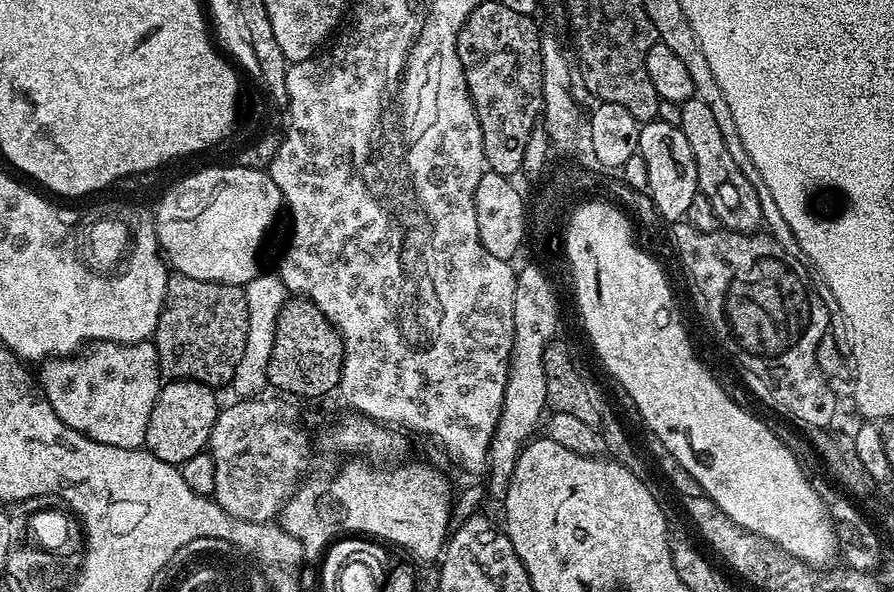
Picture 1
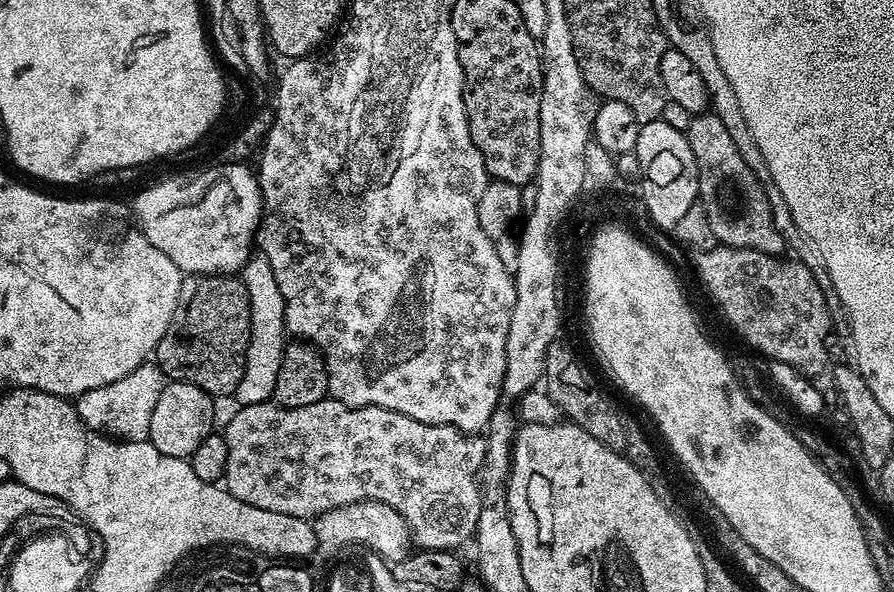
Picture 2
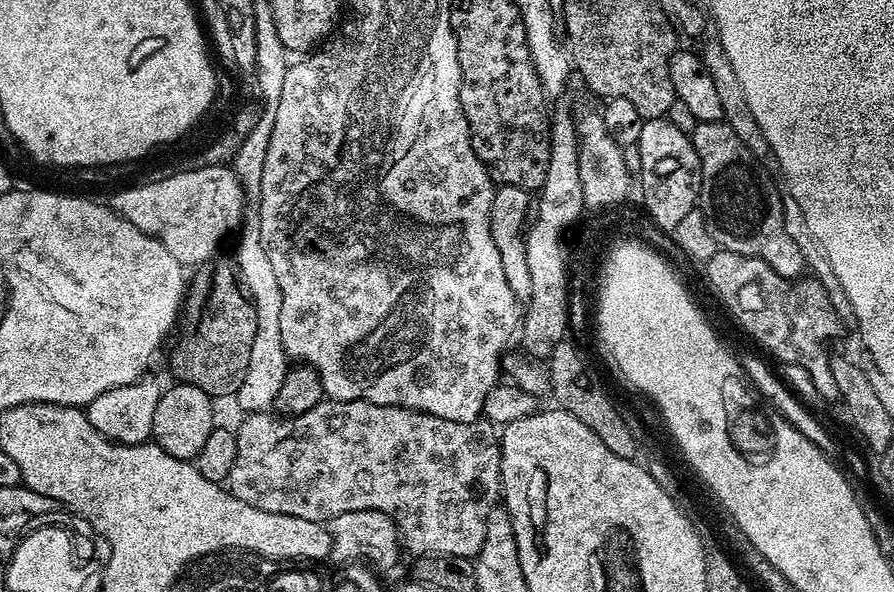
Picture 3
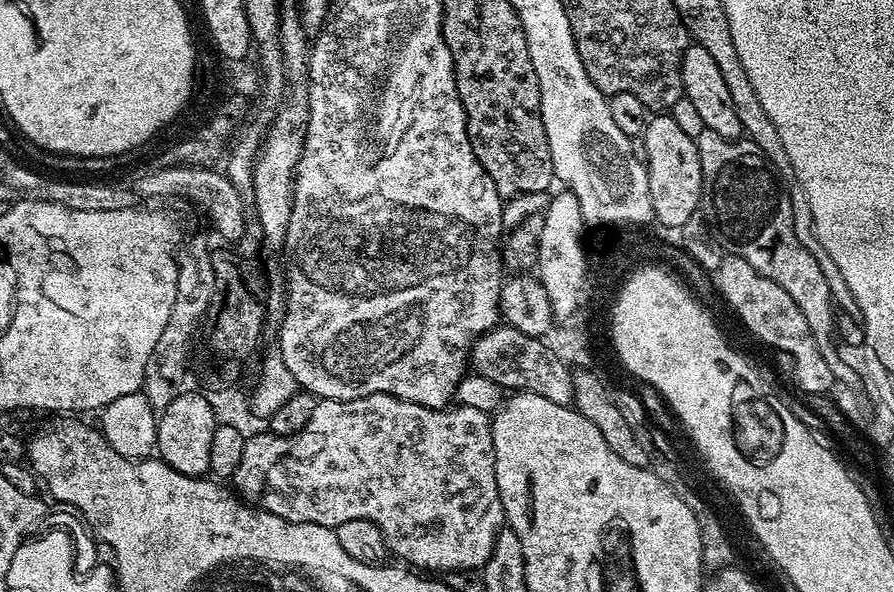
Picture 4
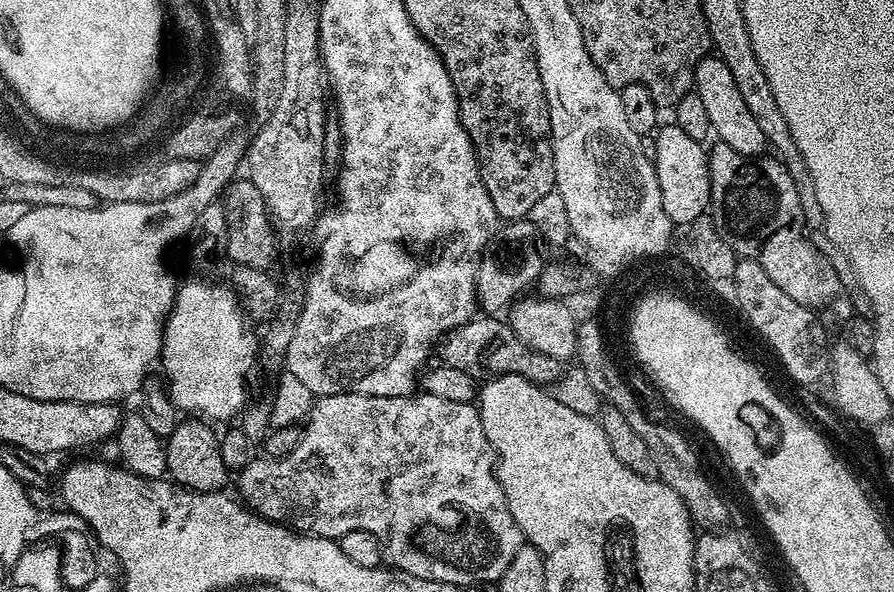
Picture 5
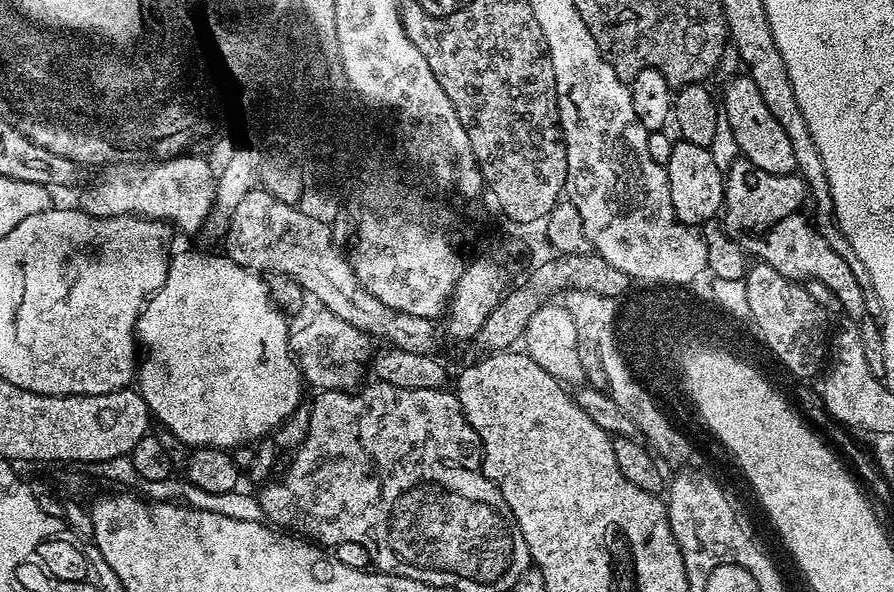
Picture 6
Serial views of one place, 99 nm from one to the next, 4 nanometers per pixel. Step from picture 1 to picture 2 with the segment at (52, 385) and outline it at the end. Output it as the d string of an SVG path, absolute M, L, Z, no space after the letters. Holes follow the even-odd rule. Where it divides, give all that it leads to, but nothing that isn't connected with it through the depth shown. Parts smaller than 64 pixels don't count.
M145 362L129 372L127 376L122 376L110 382L105 388L94 388L89 392L83 392L75 397L76 413L80 415L80 420L85 426L91 428L93 432L100 433L101 436L109 437L113 440L147 440L150 430L150 414L154 414L154 405L158 402L158 394L162 394L166 383L164 371L154 362Z

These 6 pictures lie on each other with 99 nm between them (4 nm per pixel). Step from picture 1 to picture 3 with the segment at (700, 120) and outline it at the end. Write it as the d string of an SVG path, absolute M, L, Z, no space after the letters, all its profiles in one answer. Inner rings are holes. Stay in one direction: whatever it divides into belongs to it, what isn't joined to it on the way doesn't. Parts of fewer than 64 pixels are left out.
M723 120L699 121L690 135L700 163L698 206L704 212L708 229L717 245L725 252L766 262L766 266L778 270L782 278L797 279L806 265L794 238L786 234L785 197L778 184L776 189L775 182L760 172L751 148L742 146L742 138L738 138L738 134L734 134Z

